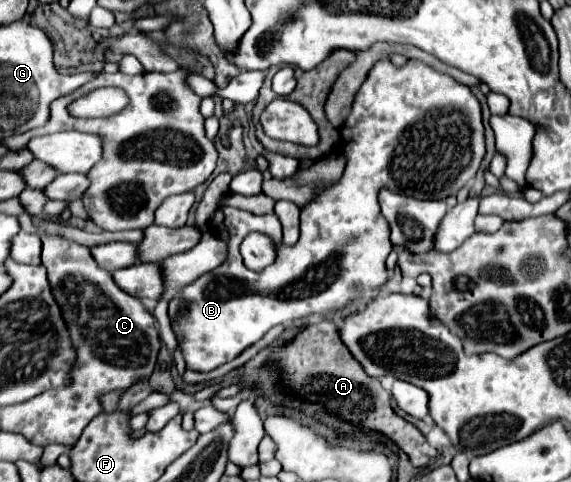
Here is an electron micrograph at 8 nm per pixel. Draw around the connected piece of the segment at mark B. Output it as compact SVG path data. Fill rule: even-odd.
M383 58L371 66L363 86L355 94L351 114L339 130L337 152L347 160L345 172L333 186L319 188L315 198L301 208L300 237L294 246L280 244L282 228L275 213L258 216L229 206L221 206L215 212L209 230L215 238L227 242L227 260L183 288L181 310L177 318L171 320L171 330L179 340L179 348L189 370L211 372L237 358L273 326L289 324L295 318L335 312L349 300L385 284L385 258L393 244L389 240L389 222L379 212L379 190L389 188L397 194L421 200L445 200L447 196L457 194L475 176L485 156L481 104L469 86L457 82L449 74L433 70L421 60L411 58L403 66L393 66ZM251 232L269 235L276 243L275 262L261 272L249 270L239 254L239 244Z

